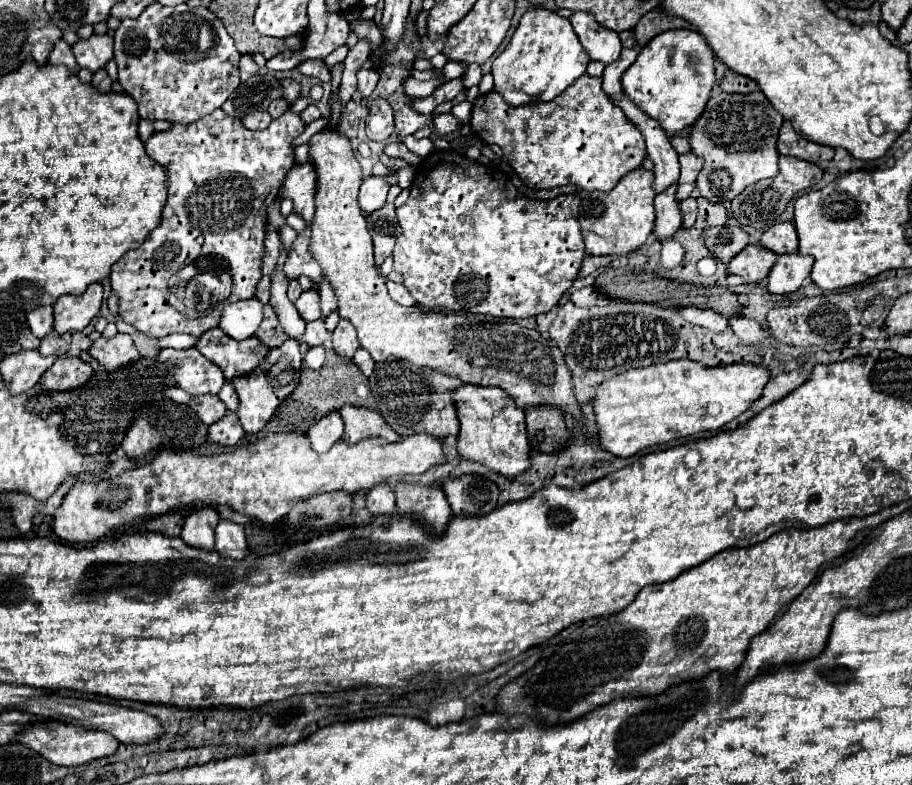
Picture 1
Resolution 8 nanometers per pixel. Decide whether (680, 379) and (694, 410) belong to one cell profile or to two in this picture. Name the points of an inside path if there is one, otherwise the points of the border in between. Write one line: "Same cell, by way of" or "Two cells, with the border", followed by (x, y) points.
Same cell, by way of (687, 394)

